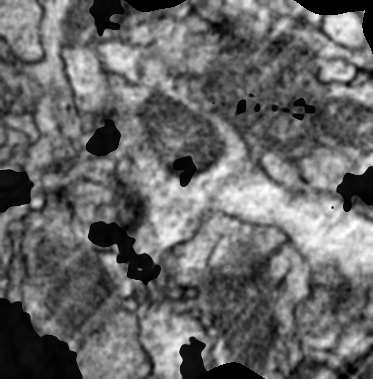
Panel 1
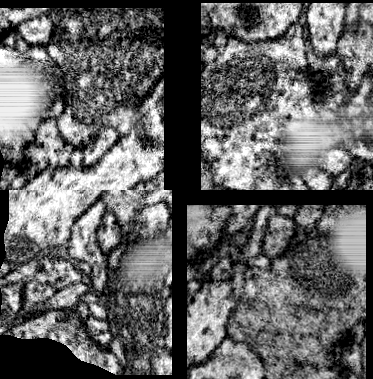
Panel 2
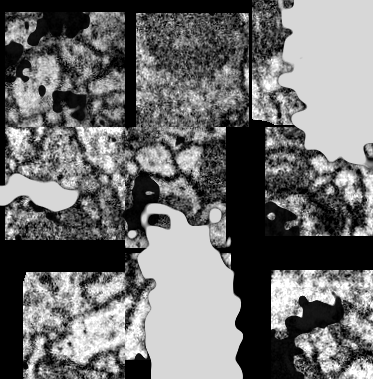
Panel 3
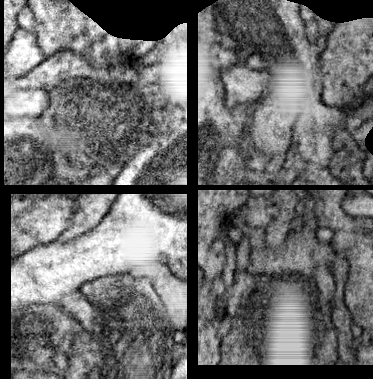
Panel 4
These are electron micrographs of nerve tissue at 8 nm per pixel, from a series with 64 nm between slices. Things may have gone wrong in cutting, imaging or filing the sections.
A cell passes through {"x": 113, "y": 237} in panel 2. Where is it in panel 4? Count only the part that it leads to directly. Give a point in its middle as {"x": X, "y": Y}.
{"x": 75, "y": 304}

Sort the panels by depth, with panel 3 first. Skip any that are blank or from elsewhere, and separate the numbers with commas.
3, 4, 1, 2

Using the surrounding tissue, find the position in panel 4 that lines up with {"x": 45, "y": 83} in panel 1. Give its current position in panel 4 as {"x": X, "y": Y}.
{"x": 320, "y": 124}

